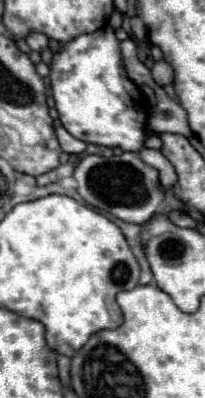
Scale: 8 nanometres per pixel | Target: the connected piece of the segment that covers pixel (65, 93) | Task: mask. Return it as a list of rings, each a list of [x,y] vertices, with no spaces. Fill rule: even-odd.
[[[109,25],[63,43],[61,51],[53,53],[49,73],[55,109],[59,121],[75,139],[103,147],[121,147],[123,151],[141,151],[147,103],[143,101],[139,87],[133,85],[123,69],[119,45],[115,29]]]

